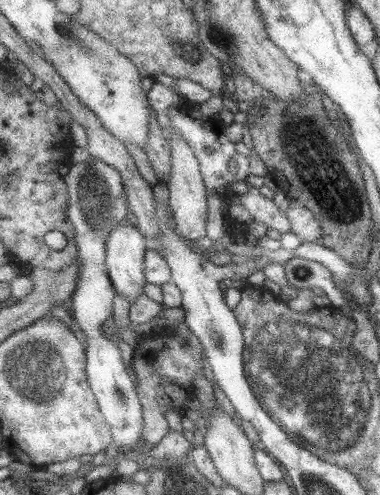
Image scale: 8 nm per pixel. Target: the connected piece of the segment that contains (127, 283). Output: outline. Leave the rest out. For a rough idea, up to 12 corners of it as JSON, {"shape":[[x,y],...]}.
{"shape":[[126,220],[105,241],[115,294],[131,303],[146,285],[147,242]]}

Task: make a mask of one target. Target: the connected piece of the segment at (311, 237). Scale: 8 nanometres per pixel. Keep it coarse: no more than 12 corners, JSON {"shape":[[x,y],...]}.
{"shape":[[290,201],[283,213],[301,242],[317,243],[322,230],[308,208]]}

